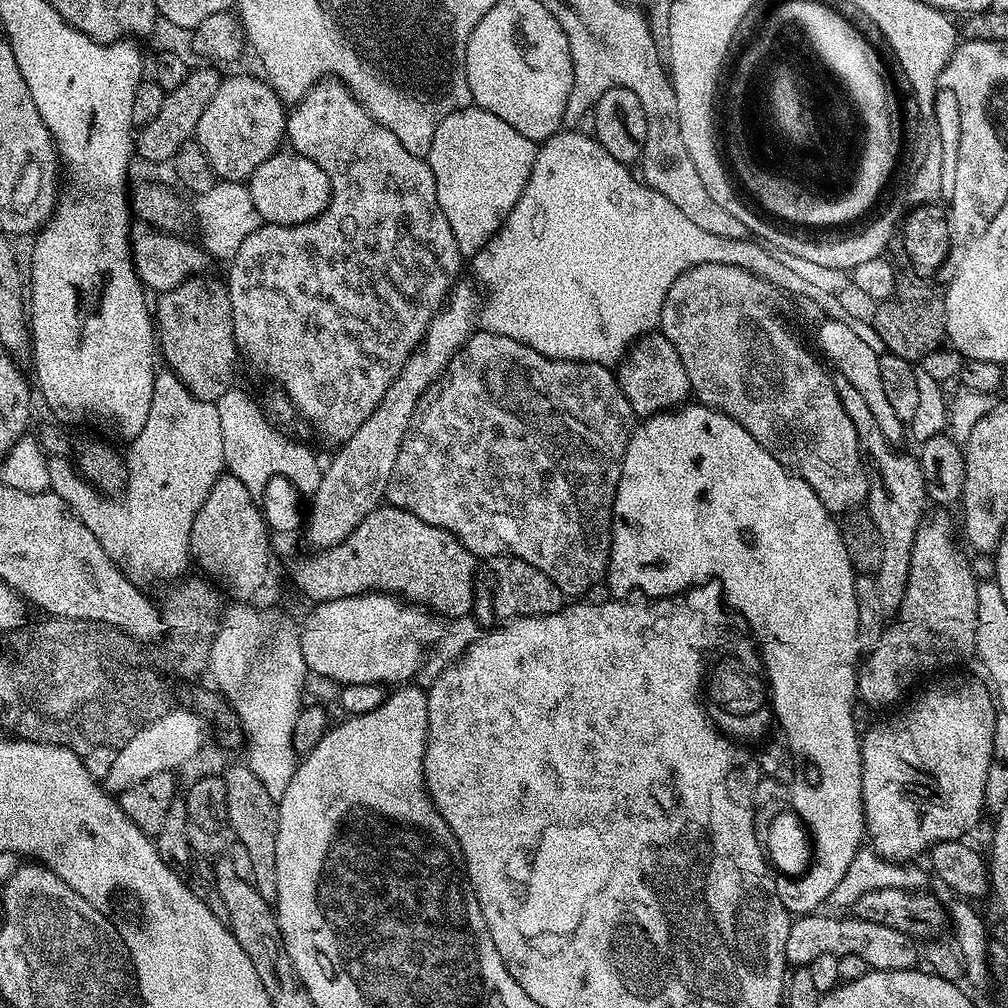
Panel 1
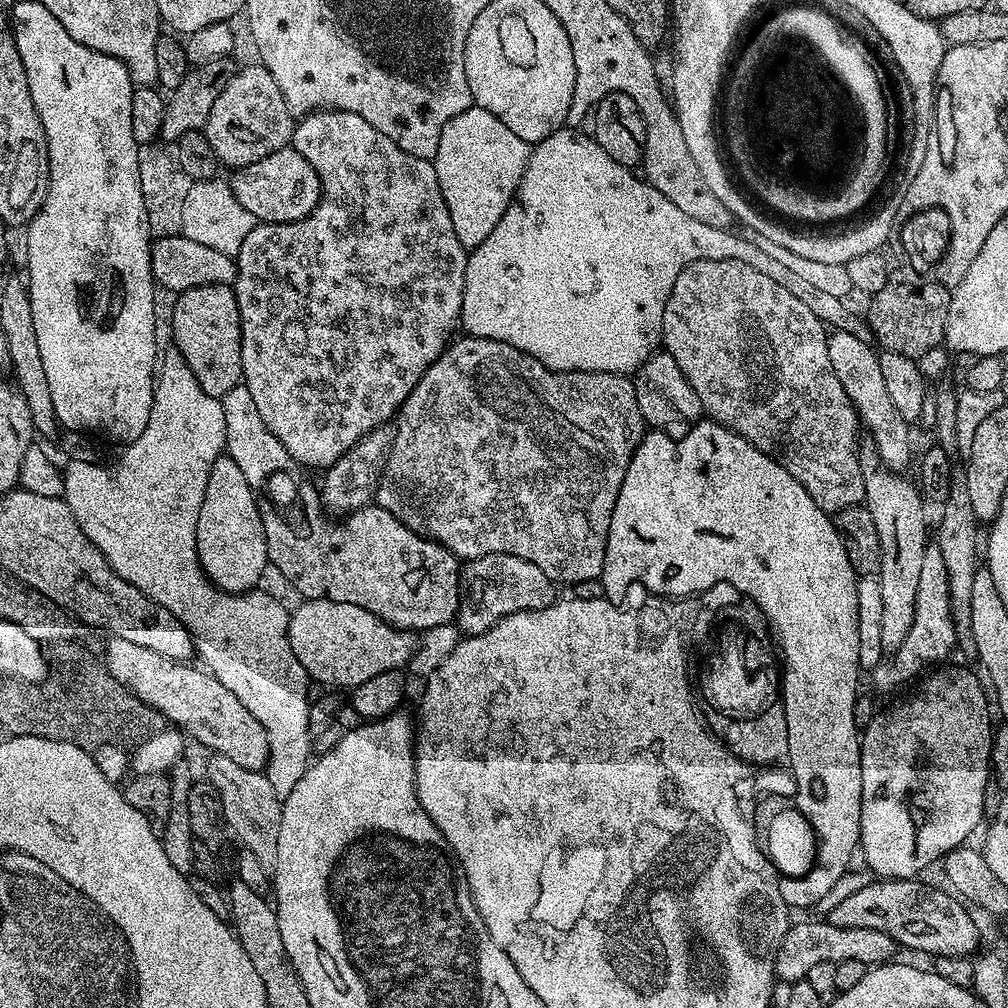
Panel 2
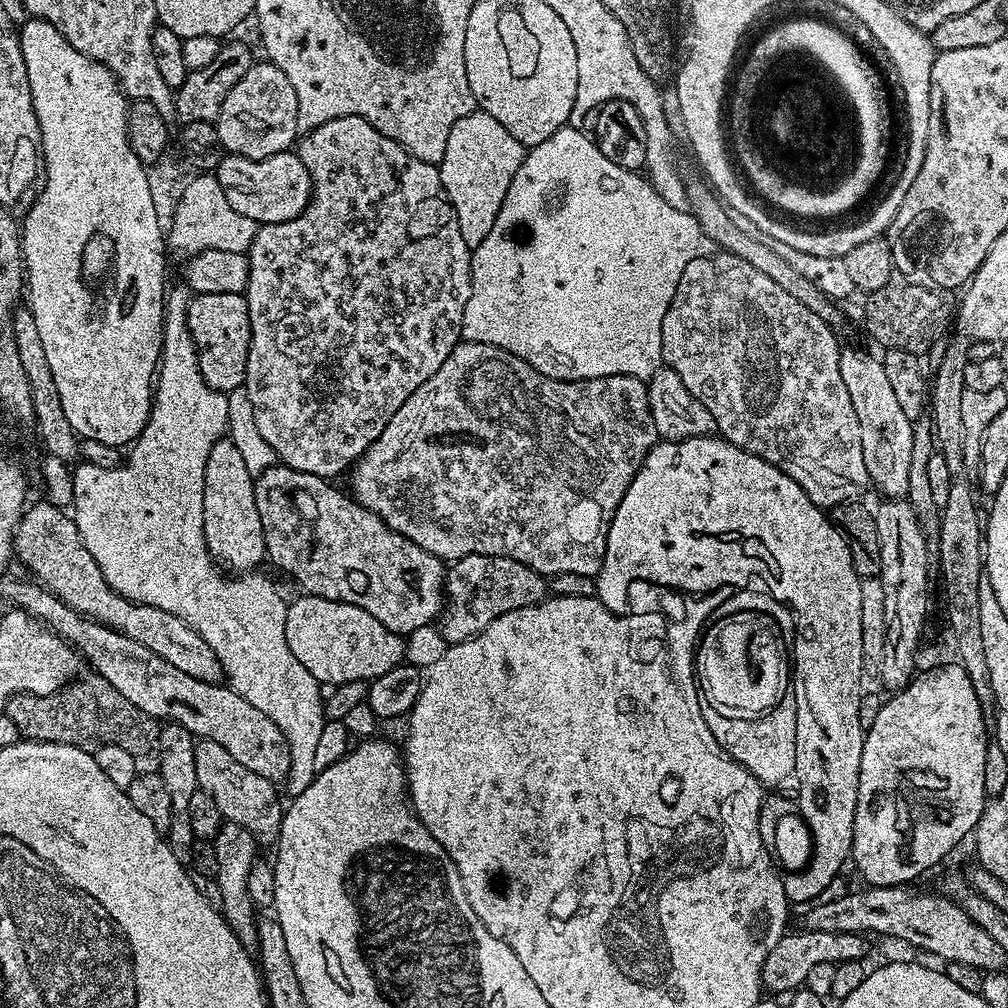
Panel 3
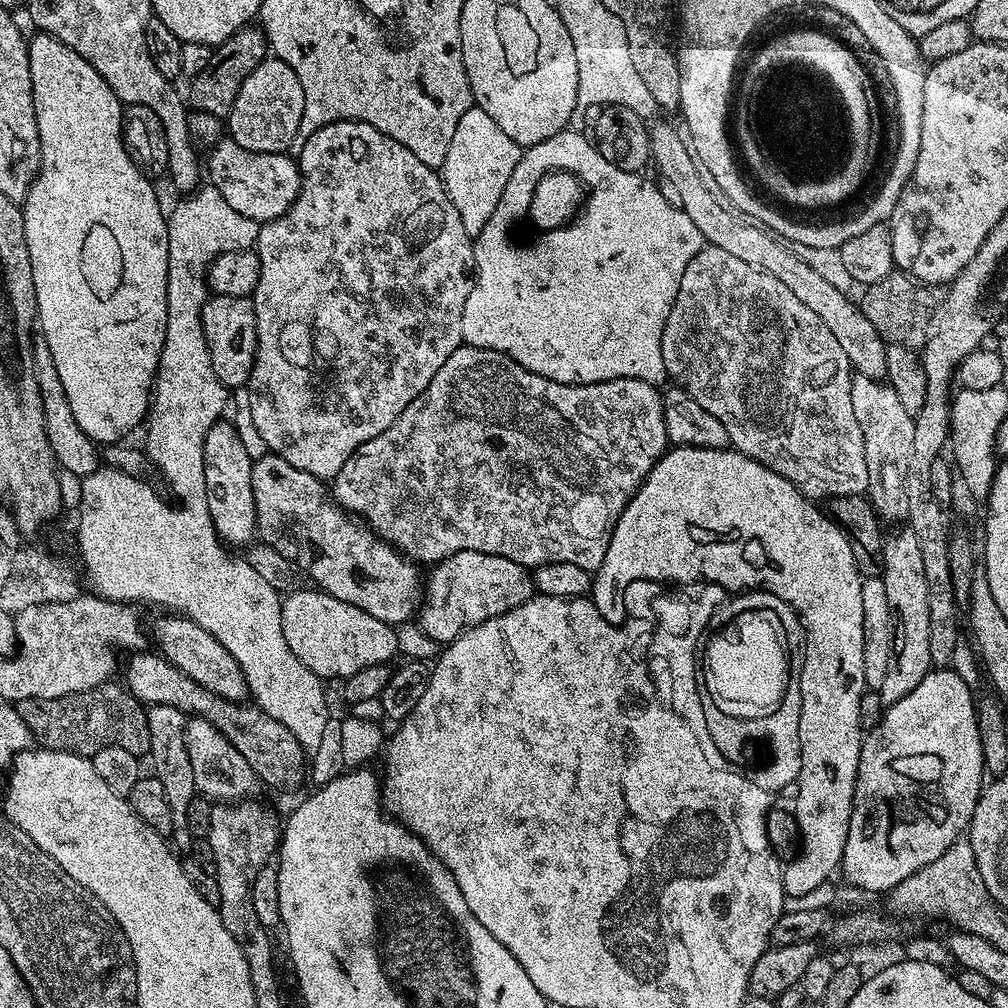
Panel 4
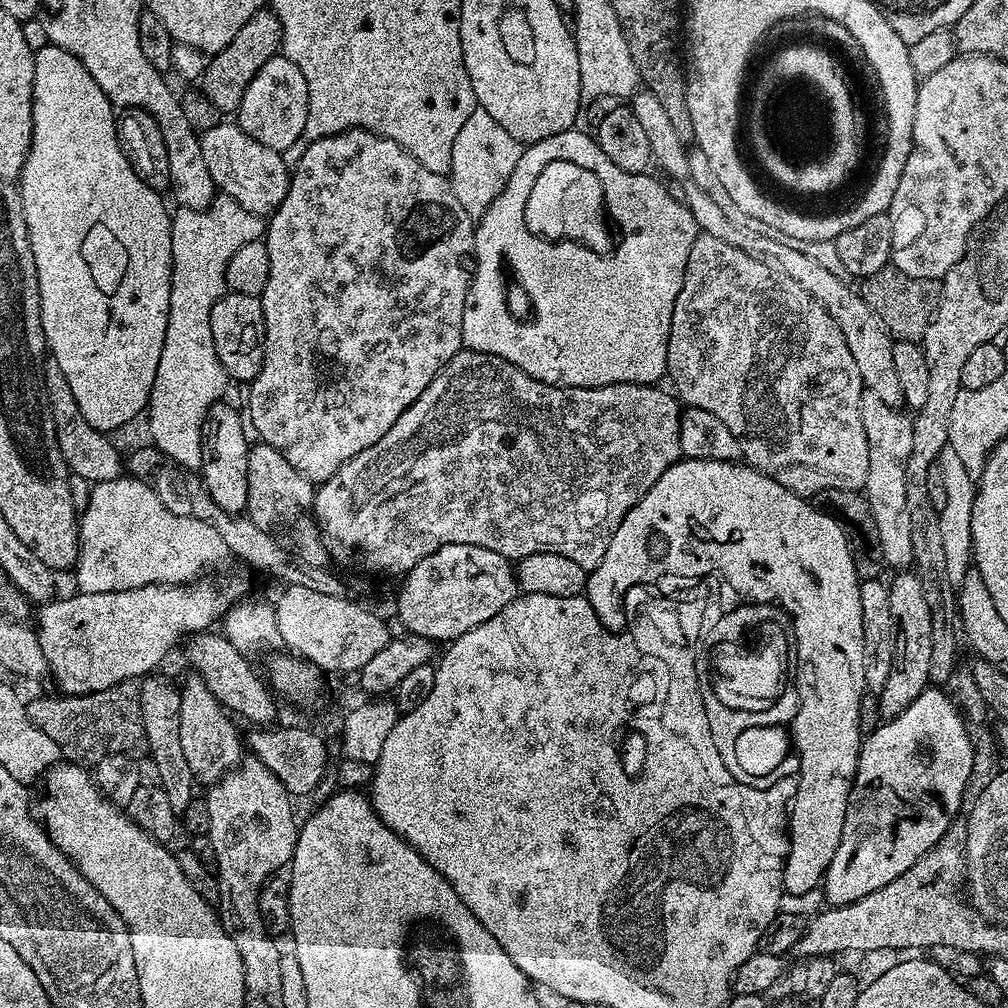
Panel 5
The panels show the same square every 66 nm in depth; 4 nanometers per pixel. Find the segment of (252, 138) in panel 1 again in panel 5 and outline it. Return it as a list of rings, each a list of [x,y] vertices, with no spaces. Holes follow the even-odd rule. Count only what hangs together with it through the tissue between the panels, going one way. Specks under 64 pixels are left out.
[[[277,54],[266,62],[266,66],[262,66],[262,70],[258,70],[258,74],[254,74],[250,86],[246,86],[234,120],[243,132],[250,134],[250,138],[284,154],[290,146],[294,146],[294,142],[298,142],[302,130],[306,130],[307,113],[308,87],[306,78],[302,78],[302,70],[298,70],[290,58]]]

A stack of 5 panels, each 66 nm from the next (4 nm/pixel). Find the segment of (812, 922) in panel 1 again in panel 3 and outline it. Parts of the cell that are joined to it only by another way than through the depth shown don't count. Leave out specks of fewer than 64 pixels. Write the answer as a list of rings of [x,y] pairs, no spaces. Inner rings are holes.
[[[799,930],[800,932],[789,931],[766,954],[766,962],[762,966],[760,982],[763,991],[768,994],[780,994],[776,992],[786,992],[792,994],[807,981],[810,969],[823,964],[845,964],[851,960],[863,961],[864,955],[869,955],[870,944],[864,941],[865,937],[859,932],[835,932],[826,934],[825,932],[810,932]]]

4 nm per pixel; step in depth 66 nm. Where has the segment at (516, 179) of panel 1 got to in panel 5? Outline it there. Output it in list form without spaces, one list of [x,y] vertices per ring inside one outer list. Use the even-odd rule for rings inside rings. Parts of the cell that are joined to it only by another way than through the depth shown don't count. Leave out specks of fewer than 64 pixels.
[[[477,106],[472,111],[470,118],[466,118],[466,123],[462,125],[458,138],[454,138],[450,173],[454,198],[458,198],[466,214],[474,218],[486,214],[490,202],[494,202],[494,198],[502,194],[510,174],[514,174],[514,166],[518,166],[521,151],[521,144],[510,138],[510,134],[506,134],[506,130],[502,130],[502,126],[498,126],[498,122],[494,122],[494,118],[486,114],[486,110]]]

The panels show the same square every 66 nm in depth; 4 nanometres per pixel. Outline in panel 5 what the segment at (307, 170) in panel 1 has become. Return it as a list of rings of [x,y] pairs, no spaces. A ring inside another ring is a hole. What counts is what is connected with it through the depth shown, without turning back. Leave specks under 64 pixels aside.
[[[221,122],[210,130],[199,133],[202,158],[206,158],[206,170],[214,178],[217,189],[223,195],[234,198],[238,206],[250,210],[255,216],[267,217],[286,198],[290,179],[290,164],[281,153],[262,146],[250,134],[243,132],[235,122]]]

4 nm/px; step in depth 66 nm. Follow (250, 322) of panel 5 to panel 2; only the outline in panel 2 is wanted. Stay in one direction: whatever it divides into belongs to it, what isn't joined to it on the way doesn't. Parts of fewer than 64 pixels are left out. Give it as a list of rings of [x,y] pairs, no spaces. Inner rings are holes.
[[[233,285],[226,286],[194,286],[190,290],[179,293],[175,297],[176,305],[172,308],[172,341],[180,356],[190,366],[194,378],[198,378],[198,386],[206,390],[206,394],[223,397],[234,386],[244,379],[242,374],[242,330],[240,329],[240,311],[238,298]]]

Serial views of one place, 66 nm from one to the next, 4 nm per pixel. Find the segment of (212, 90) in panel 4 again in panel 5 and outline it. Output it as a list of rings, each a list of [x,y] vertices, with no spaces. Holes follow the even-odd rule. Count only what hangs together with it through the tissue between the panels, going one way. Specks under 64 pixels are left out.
[[[261,10],[254,14],[254,18],[250,18],[250,22],[246,22],[246,26],[242,26],[242,30],[238,30],[238,34],[234,34],[234,38],[230,38],[221,52],[209,59],[202,77],[202,91],[220,113],[232,114],[240,107],[242,94],[246,86],[250,86],[254,74],[258,74],[258,70],[262,70],[262,66],[266,66],[266,62],[270,62],[270,58],[281,51],[281,38],[282,26],[276,13]]]

